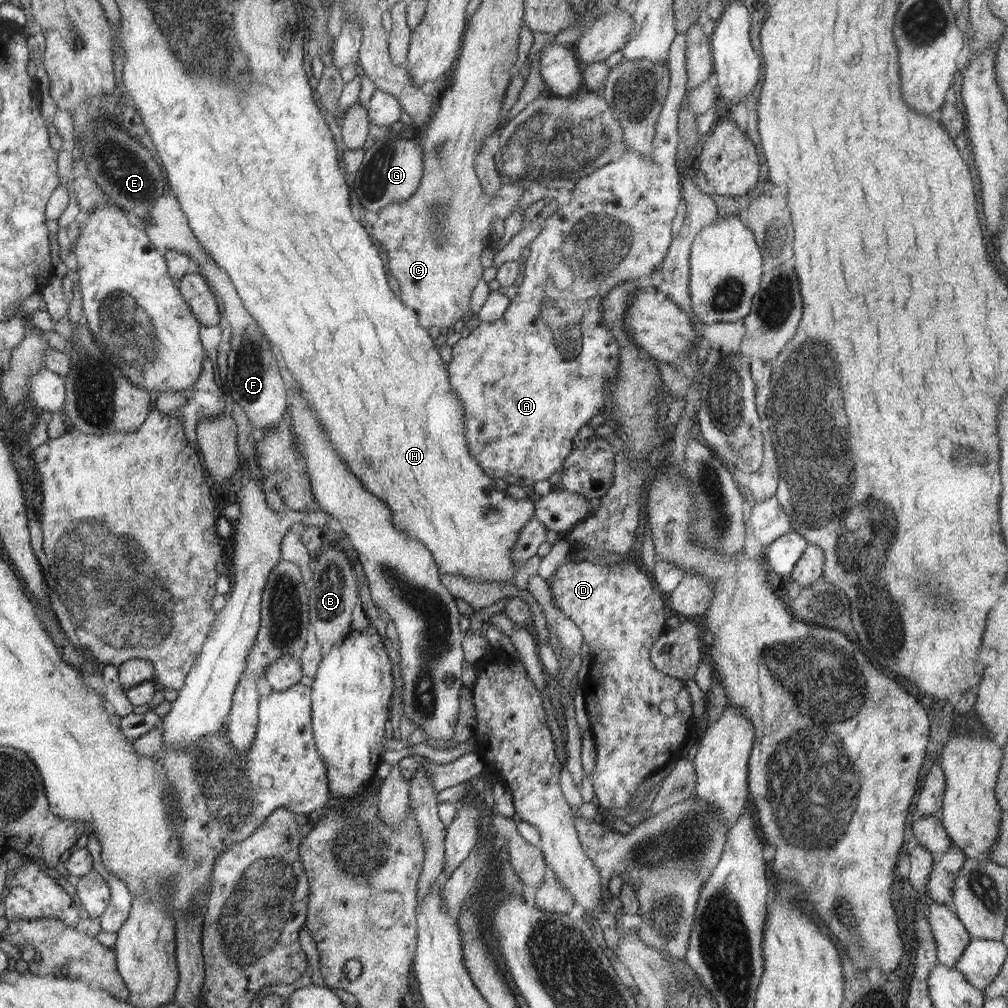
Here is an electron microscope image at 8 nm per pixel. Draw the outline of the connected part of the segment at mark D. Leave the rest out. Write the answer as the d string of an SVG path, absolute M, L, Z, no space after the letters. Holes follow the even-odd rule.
M572 559L565 562L554 574L554 579L550 581L551 595L553 596L553 606L559 608L570 620L573 620L582 630L584 634L584 640L586 644L590 646L590 652L594 654L594 664L592 664L592 670L588 674L588 680L592 680L596 684L596 688L602 688L598 692L606 692L606 694L586 694L586 710L587 715L590 716L590 729L593 737L596 740L596 748L598 748L598 760L592 774L593 788L596 798L598 798L598 807L602 814L607 814L609 810L624 809L628 806L630 799L634 798L638 786L642 784L642 781L650 776L654 776L662 767L665 767L668 763L673 760L681 758L680 753L687 741L687 738L692 735L691 730L694 725L693 713L692 713L692 701L690 700L690 693L686 688L686 683L682 679L674 678L673 676L666 676L661 672L658 672L654 668L654 664L651 663L649 655L650 646L658 640L659 636L662 636L668 630L666 625L666 614L664 614L664 607L666 606L666 595L662 594L656 586L656 582L653 580L652 575L645 570L641 564L630 564L626 560L626 564L618 566L602 566L598 562L588 562L587 560L575 560ZM662 700L674 700L676 706L678 706L678 712L676 716L668 718L664 714L660 714L658 706Z

